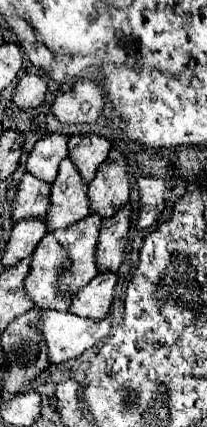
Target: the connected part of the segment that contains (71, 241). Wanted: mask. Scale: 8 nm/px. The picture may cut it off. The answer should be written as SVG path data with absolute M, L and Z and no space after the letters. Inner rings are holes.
M91 214L81 222L53 232L71 258L71 266L67 268L67 274L61 278L61 292L79 292L99 272L95 254L101 220L103 218L99 214Z

